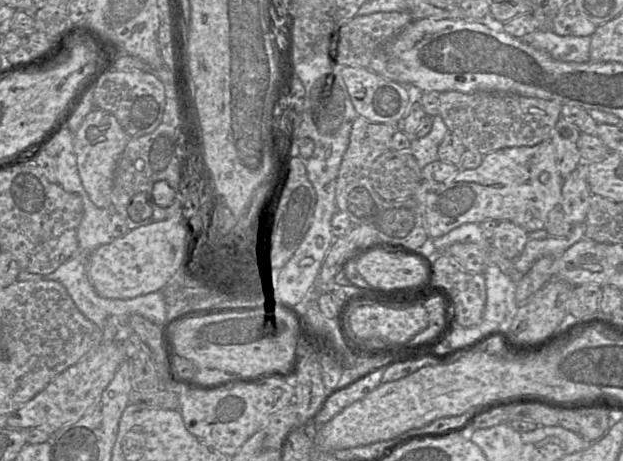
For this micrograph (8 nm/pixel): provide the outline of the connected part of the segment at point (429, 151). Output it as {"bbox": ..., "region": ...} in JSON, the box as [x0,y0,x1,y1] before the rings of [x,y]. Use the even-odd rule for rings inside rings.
{"bbox":[410,115,448,169],"region":[[[436,115],[432,117],[432,128],[426,136],[421,138],[411,137],[410,152],[421,169],[438,160],[438,147],[447,132],[448,128],[443,119]]]}

